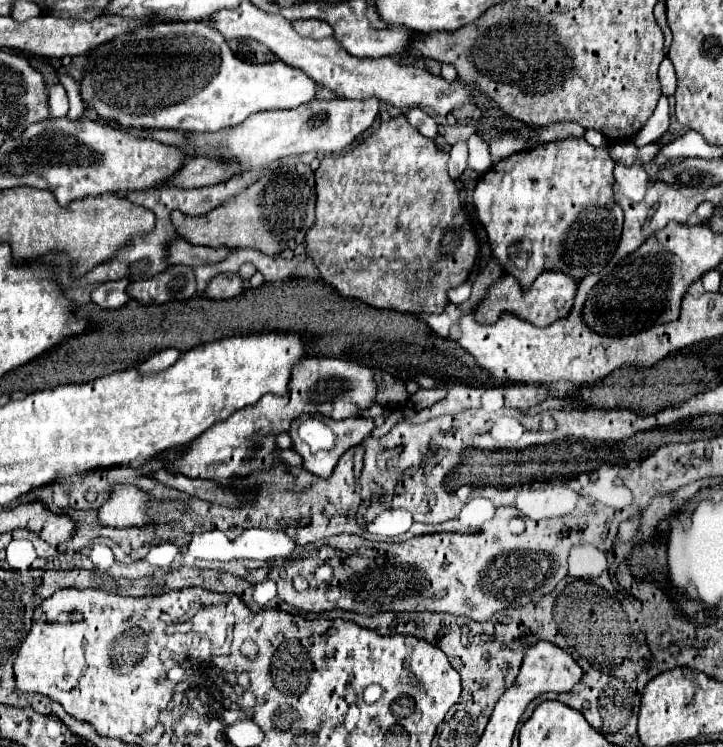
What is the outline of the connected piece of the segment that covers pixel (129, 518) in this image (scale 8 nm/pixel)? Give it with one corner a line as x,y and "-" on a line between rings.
119,485
115,487
111,499
99,509
99,519
105,527
141,527
149,523
149,517
145,517
145,511
141,509
147,499
149,497
141,493
141,489

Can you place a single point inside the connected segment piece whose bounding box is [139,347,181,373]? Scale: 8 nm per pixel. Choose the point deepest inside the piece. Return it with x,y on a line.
166,358

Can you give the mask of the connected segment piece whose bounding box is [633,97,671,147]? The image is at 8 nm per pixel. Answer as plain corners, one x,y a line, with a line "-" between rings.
661,97
655,113
645,123
645,127
641,129
641,133
637,133
637,137
633,139
633,143
637,147
643,147
643,145
653,143
655,139
659,139
669,129
669,117
671,117
669,115
669,99
667,97

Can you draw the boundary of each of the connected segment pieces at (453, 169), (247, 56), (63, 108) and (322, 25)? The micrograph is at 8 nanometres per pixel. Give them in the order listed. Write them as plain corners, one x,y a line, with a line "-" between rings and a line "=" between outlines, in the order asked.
457,141
451,147
449,155
451,155
451,159
449,159
449,177
451,179
459,179
461,173
465,171
465,167
467,167
467,157
469,157
467,143
465,141
=
233,39
233,41
229,41
229,47
243,61
253,61
253,63
277,61
275,53
271,53
265,45
253,41
253,39
=
53,85
49,89
49,111
51,117
65,117
69,111
69,103
67,103
67,93
63,89
63,85
=
303,19
303,21
293,21
293,29
301,37
311,37
311,39
325,39
333,35
333,29
329,23
319,21
319,19

